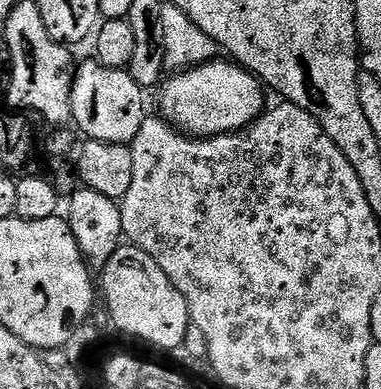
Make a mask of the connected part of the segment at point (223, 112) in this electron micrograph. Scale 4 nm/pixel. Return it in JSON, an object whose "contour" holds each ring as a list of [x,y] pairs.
{"contour":[[[215,59],[167,76],[161,82],[161,116],[191,137],[214,137],[246,129],[267,108],[264,86],[233,59]]]}

